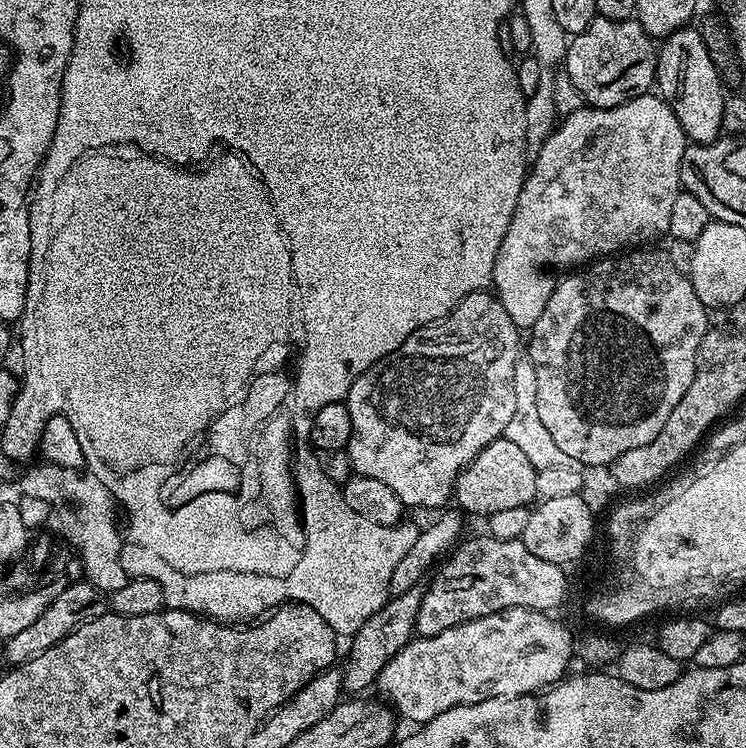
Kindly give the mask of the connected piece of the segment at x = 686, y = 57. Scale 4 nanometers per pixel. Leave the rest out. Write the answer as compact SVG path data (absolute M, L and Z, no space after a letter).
M685 26L674 34L663 37L661 44L664 45L659 45L656 53L656 79L654 81L658 94L674 110L685 137L693 144L708 144L717 139L722 132L726 89L718 78L718 70L714 70L714 62L710 62L710 53L706 50L706 42L702 42L702 34L699 30L692 26Z

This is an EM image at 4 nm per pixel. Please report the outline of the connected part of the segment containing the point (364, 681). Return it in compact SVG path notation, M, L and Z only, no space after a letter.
M413 590L401 596L392 596L378 610L378 614L370 614L366 622L351 637L352 649L348 652L348 661L342 664L344 673L344 692L348 694L364 694L368 687L379 681L382 670L398 650L402 650L414 638L416 619L421 593Z

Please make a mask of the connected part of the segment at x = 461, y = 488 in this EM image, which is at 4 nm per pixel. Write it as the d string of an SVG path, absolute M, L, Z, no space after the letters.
M503 438L495 440L458 474L454 493L455 503L460 503L459 507L465 513L473 512L481 518L493 516L498 510L507 510L514 506L527 508L537 499L535 490L537 471L530 458L526 458L525 452L514 446L514 442Z

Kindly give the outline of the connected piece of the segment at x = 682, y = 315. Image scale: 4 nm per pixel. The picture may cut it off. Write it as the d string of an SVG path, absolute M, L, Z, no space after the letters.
M628 250L623 254L597 258L583 270L572 270L561 276L554 286L554 294L550 294L550 302L546 302L546 310L542 310L542 318L538 318L538 322L530 329L532 341L529 344L527 341L526 356L538 374L538 418L542 418L542 426L546 426L554 443L563 452L570 454L570 458L574 458L580 466L610 466L618 457L626 454L626 450L634 450L634 446L646 446L646 442L658 438L662 426L666 426L666 418L670 418L674 406L682 402L686 390L690 390L690 382L694 382L698 346L710 330L709 309L699 301L689 277L679 272L663 251L644 251L648 250Z

